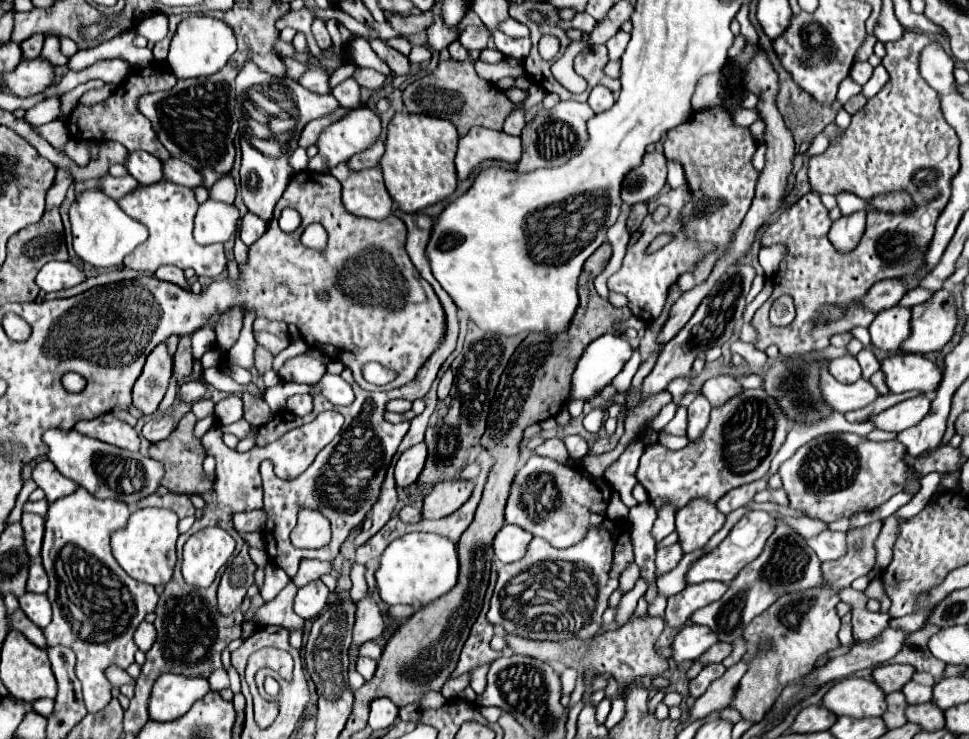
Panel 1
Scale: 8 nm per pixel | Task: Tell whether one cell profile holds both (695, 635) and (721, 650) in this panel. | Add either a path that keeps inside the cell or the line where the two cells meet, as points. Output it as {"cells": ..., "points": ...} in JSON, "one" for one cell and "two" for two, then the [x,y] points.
{"cells":"two","points":[[697,659],[700,658],[703,655],[703,653],[705,653],[707,650],[709,650],[711,646],[717,644],[717,642],[720,641]]}

